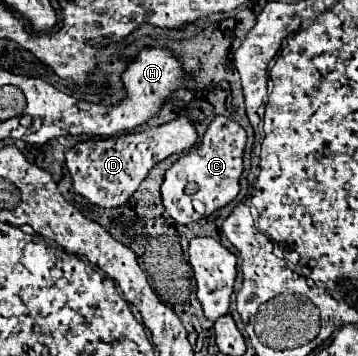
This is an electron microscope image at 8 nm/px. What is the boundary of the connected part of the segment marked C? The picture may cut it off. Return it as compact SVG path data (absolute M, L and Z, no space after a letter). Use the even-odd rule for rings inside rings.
M215 116L215 120L209 124L201 146L195 150L183 154L167 172L165 182L161 184L161 198L167 210L167 216L171 216L177 224L191 224L199 218L209 216L221 206L227 206L235 196L239 194L239 176L243 170L243 148L245 148L247 134L245 130L225 118ZM187 182L197 182L199 190L193 196L185 194Z

